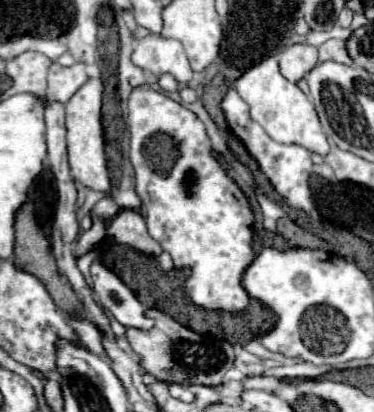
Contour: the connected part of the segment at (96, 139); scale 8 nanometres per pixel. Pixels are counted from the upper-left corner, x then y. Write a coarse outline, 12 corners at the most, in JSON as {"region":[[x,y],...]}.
{"region":[[102,80],[66,102],[74,180],[110,190],[100,122]]}

